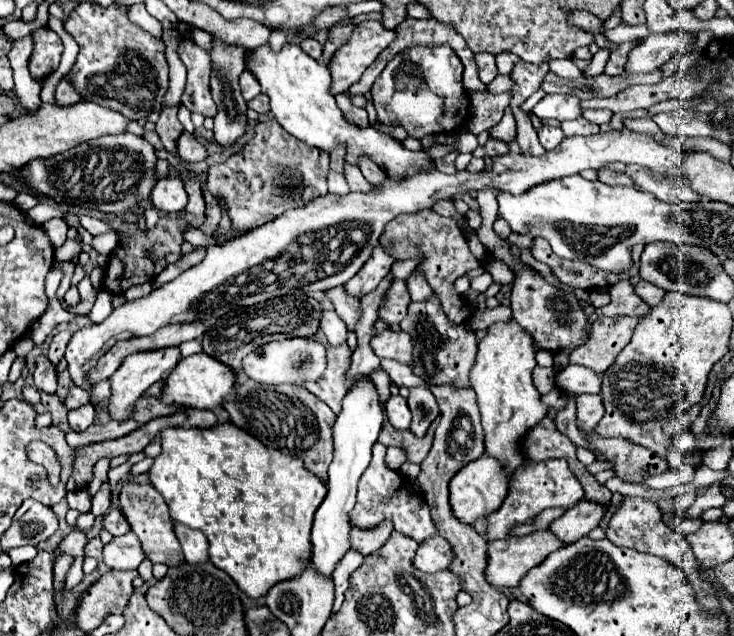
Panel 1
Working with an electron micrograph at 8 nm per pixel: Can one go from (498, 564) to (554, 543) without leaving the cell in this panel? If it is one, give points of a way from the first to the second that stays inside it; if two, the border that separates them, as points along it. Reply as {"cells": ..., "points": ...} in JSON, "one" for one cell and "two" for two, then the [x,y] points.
{"cells":"one","points":[[499,557]]}

